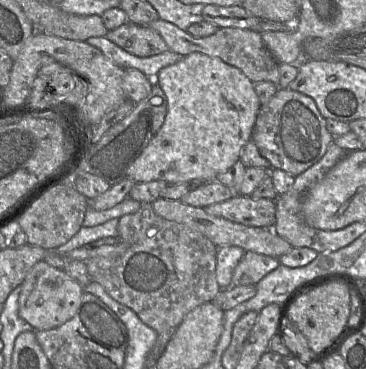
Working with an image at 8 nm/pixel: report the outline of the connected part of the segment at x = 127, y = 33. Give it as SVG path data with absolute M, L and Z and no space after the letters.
M127 22L109 30L108 40L137 57L150 57L169 50L163 38L149 26L140 26Z

